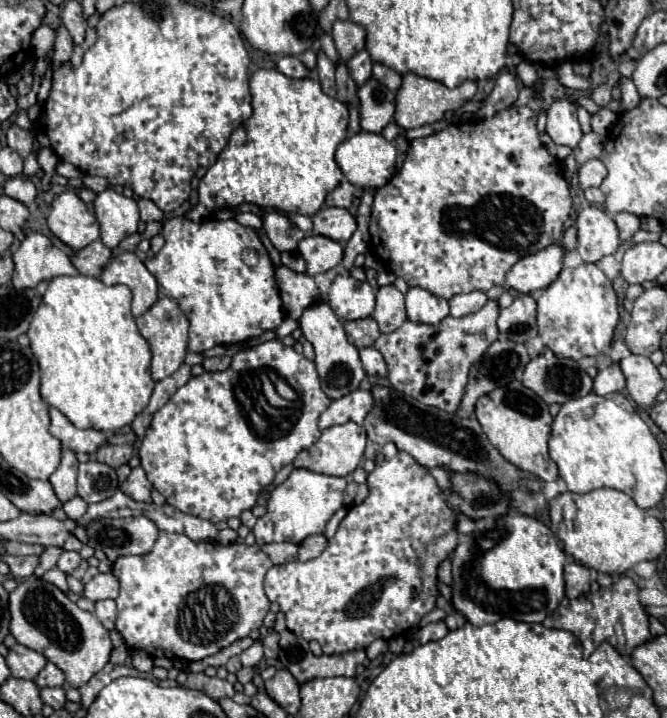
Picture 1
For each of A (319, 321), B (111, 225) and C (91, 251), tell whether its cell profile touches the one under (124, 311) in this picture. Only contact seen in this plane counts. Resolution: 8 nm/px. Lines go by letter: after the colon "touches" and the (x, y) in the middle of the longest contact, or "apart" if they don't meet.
A: apart
B: apart
C: touches (88, 275)

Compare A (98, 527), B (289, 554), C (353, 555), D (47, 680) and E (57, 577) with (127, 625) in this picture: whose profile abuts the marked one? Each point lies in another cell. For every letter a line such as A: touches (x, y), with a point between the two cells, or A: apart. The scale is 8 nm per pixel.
A: touches (140, 554)
B: touches (266, 555)
C: touches (263, 584)
D: apart
E: apart

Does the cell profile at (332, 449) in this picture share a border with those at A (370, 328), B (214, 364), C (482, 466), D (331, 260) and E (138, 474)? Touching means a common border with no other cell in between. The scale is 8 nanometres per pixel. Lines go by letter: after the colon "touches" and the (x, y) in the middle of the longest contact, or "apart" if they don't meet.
A: apart
B: apart
C: touches (365, 433)
D: apart
E: apart

